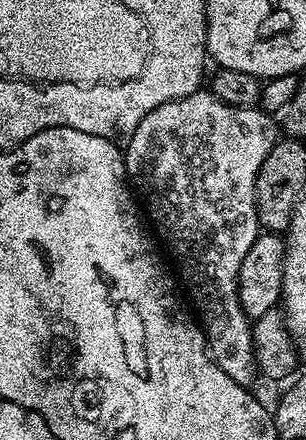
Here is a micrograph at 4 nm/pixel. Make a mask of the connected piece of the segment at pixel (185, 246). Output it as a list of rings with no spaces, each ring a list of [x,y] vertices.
[[[201,89],[190,93],[190,97],[166,101],[166,105],[150,109],[150,113],[142,117],[142,125],[128,136],[123,148],[131,186],[141,200],[144,198],[148,202],[147,218],[150,223],[152,218],[151,226],[154,231],[156,226],[159,242],[166,251],[168,246],[173,261],[180,266],[178,279],[186,295],[188,290],[191,310],[204,328],[208,354],[226,377],[247,388],[258,379],[258,368],[256,353],[252,350],[252,323],[238,301],[238,269],[242,269],[242,257],[246,257],[250,245],[254,245],[256,236],[262,231],[256,212],[258,169],[262,169],[266,153],[274,149],[277,141],[278,123],[269,112],[259,106],[226,105],[211,90]]]

